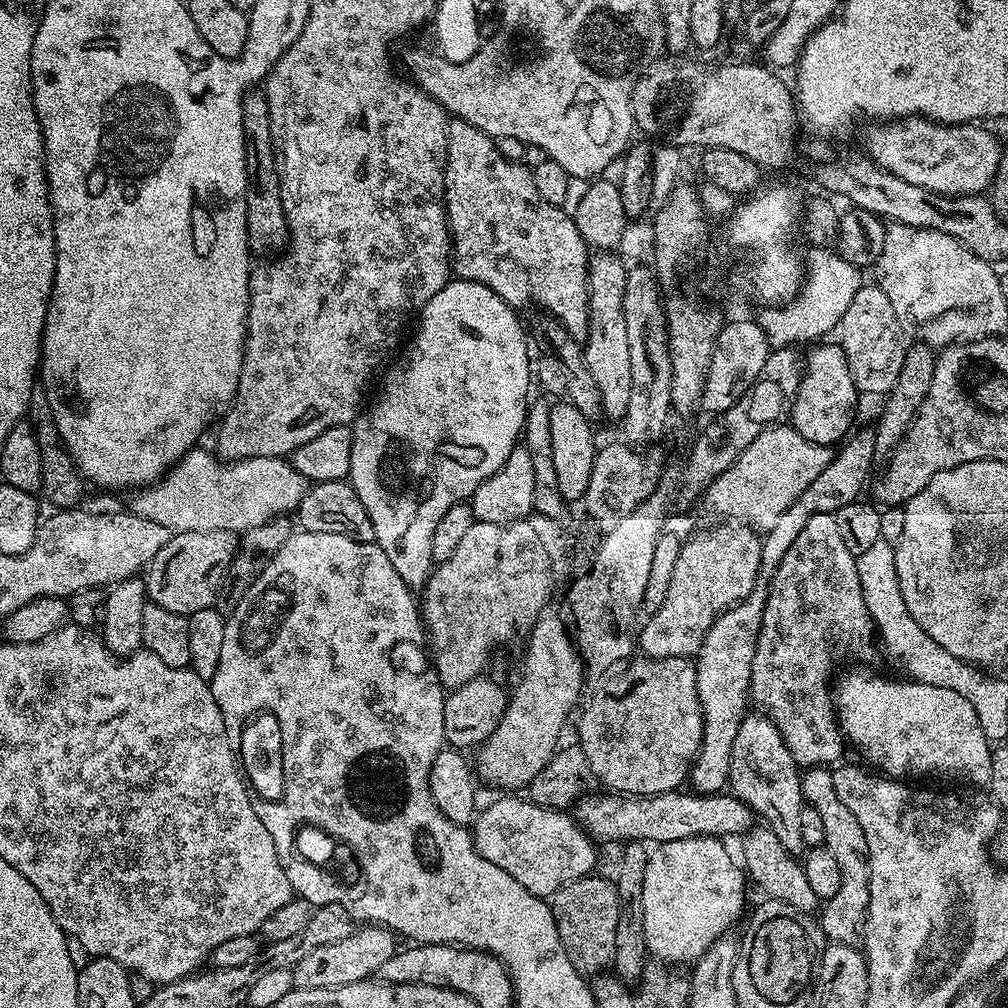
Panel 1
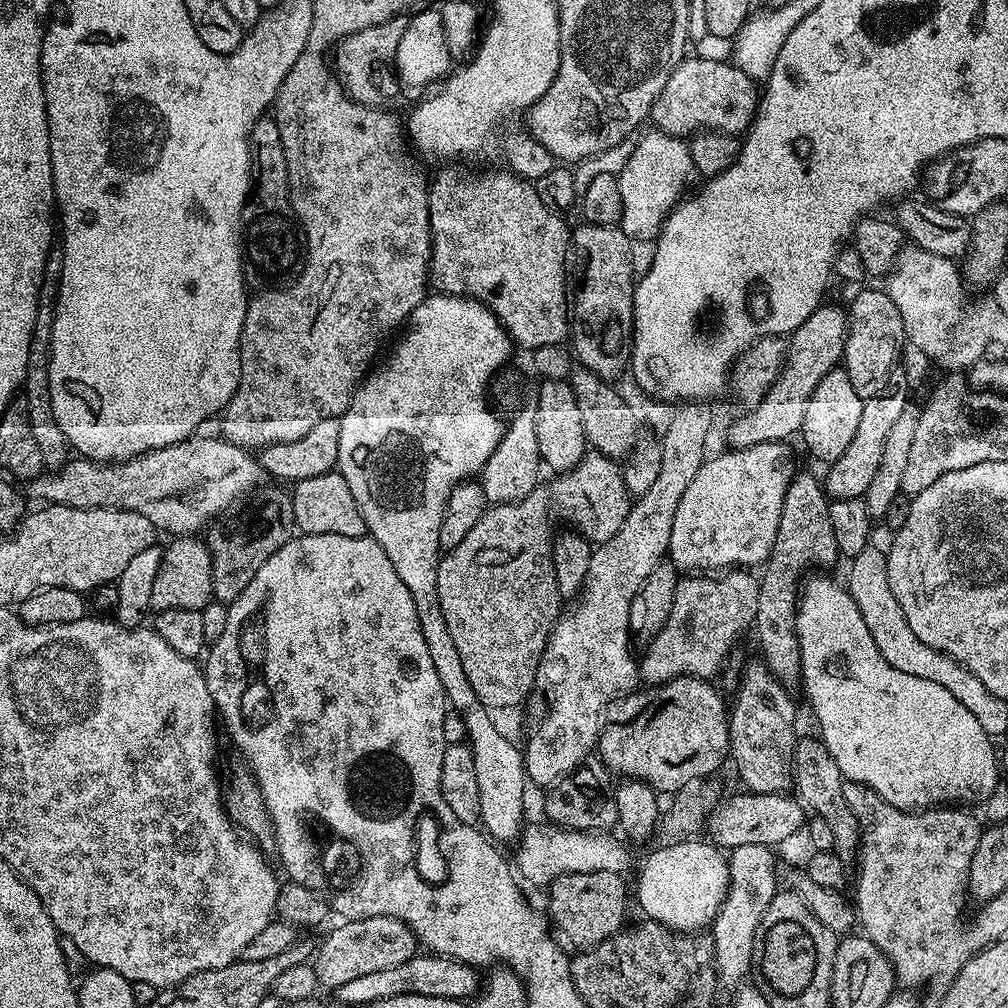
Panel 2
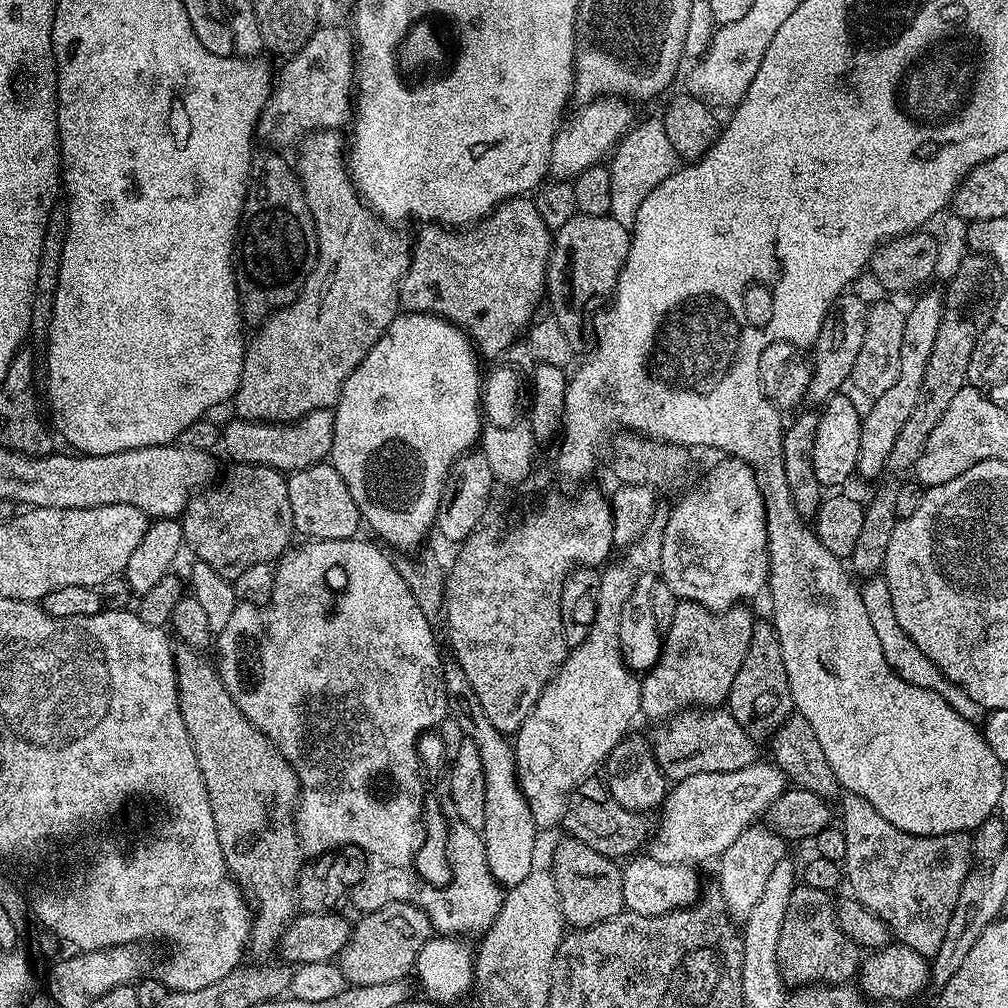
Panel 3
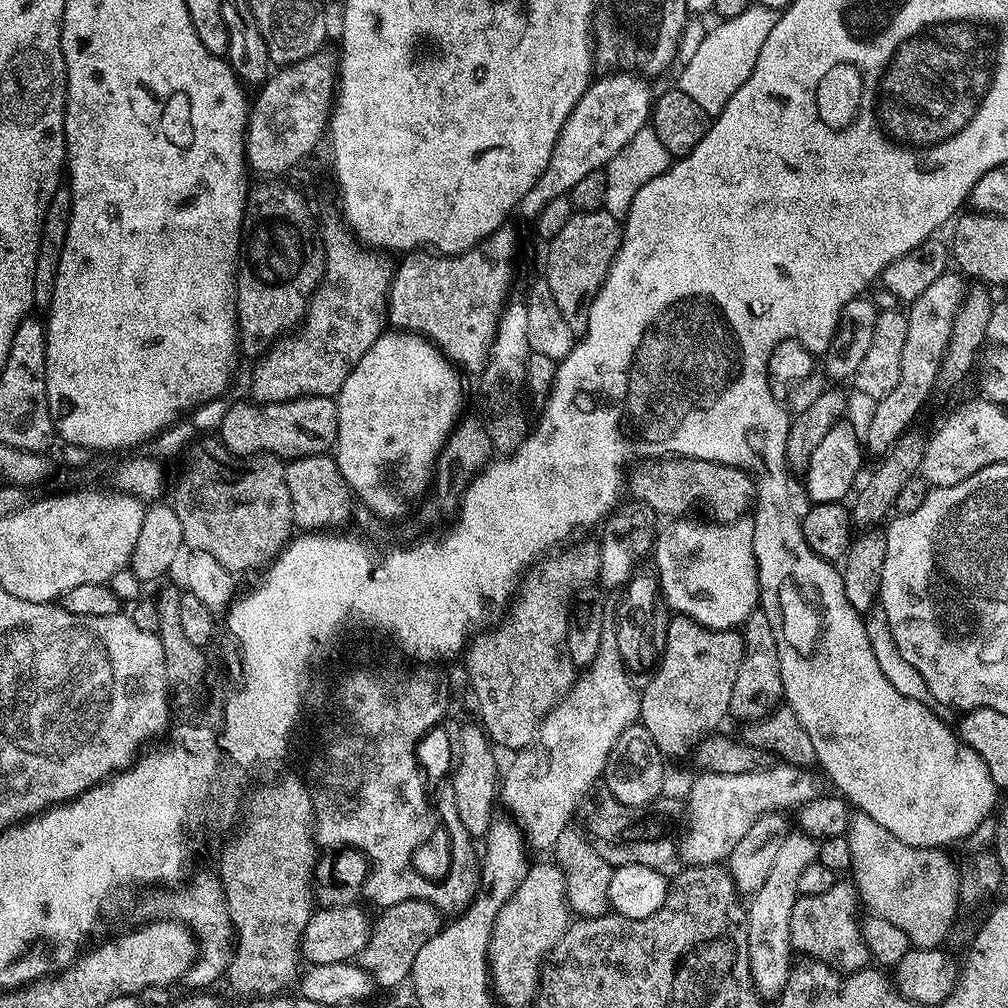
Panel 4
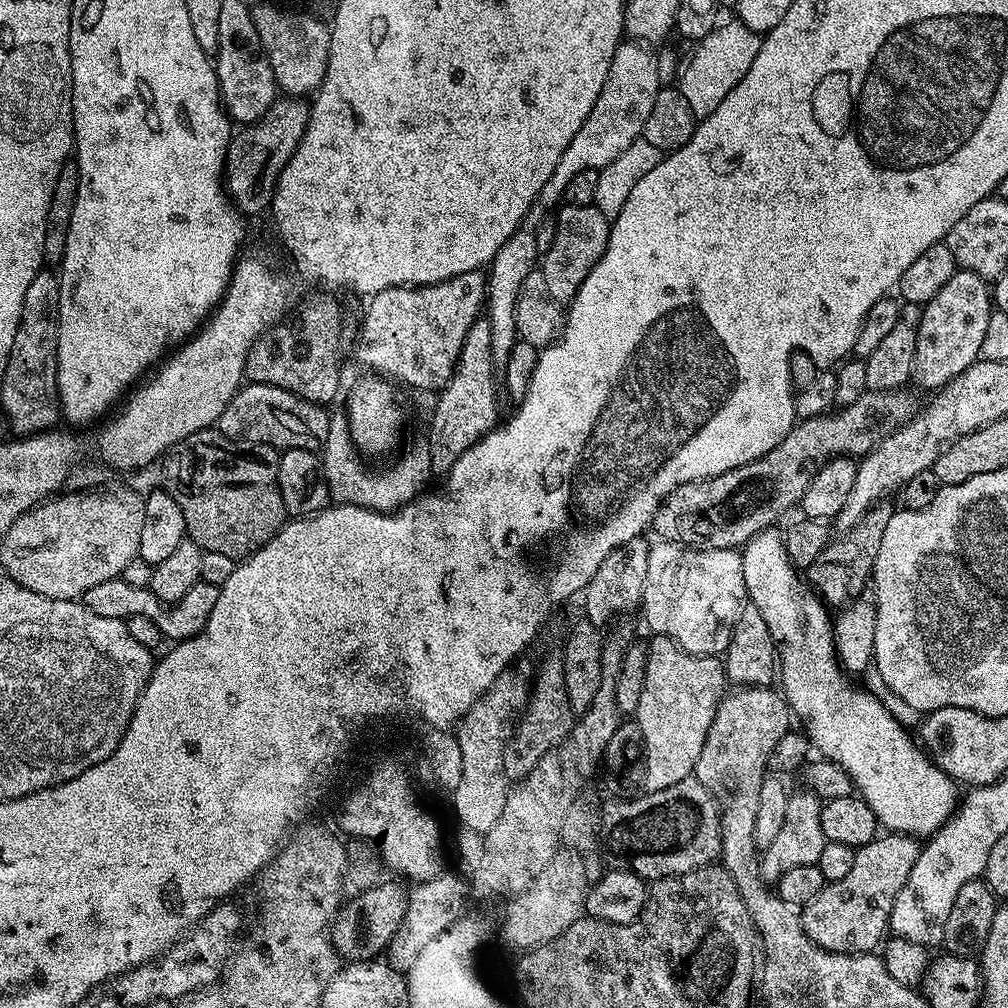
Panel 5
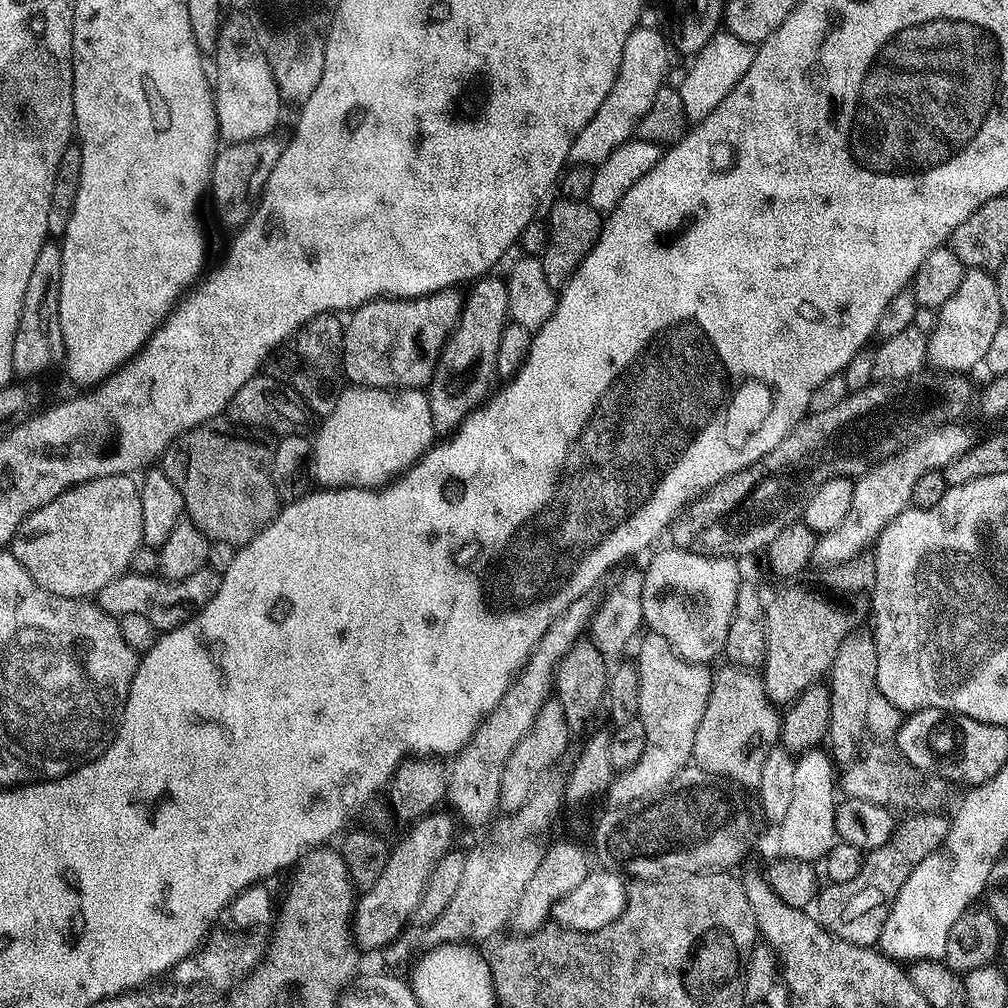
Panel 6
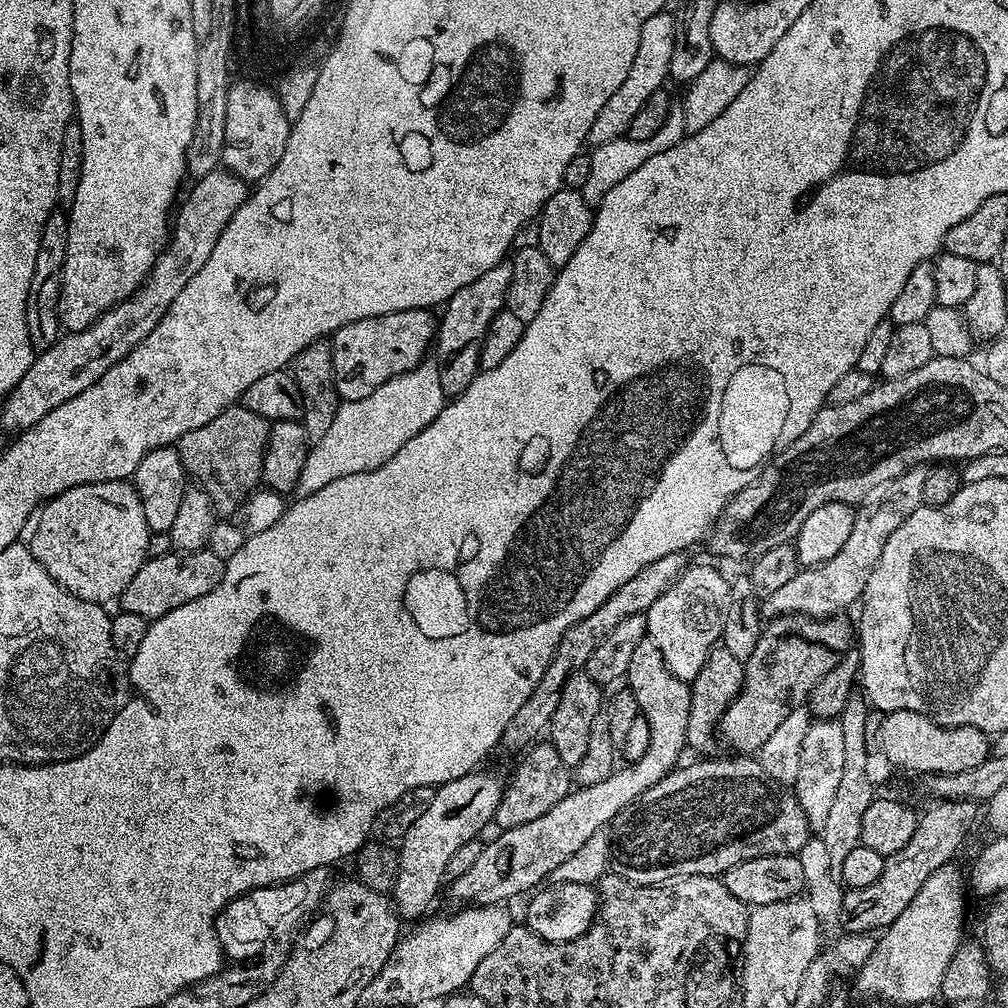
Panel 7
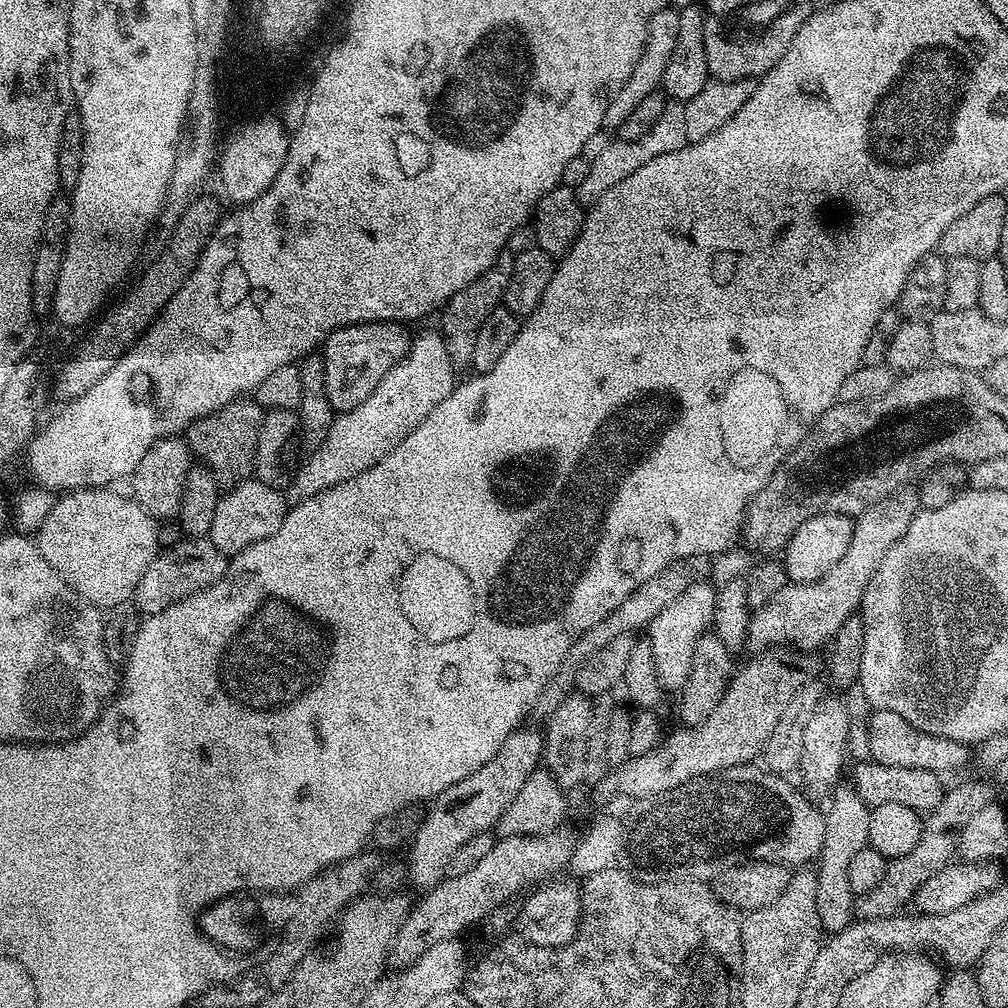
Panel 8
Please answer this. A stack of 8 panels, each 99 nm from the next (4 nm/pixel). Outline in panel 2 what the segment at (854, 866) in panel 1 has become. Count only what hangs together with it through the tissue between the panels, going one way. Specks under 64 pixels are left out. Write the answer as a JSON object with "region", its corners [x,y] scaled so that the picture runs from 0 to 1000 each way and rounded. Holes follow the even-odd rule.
{"region":[[[813,732],[808,734],[791,733],[790,741],[786,743],[786,773],[789,781],[794,781],[792,793],[803,807],[813,810],[822,817],[827,830],[825,844],[835,851],[838,859],[844,858],[850,852],[853,844],[853,820],[851,812],[847,812],[847,804],[835,789],[835,780],[839,776],[831,762],[830,756],[824,751],[823,744]]]}

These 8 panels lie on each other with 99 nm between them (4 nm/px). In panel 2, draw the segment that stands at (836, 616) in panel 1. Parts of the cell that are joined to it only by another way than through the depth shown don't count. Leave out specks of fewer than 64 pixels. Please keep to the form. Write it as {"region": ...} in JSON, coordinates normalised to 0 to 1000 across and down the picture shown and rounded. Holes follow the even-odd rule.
{"region":[[[791,467],[780,486],[772,530],[766,548],[762,551],[760,563],[757,564],[757,566],[759,565],[758,571],[753,572],[752,609],[748,620],[750,635],[754,638],[755,648],[753,647],[753,650],[761,659],[762,664],[780,681],[786,681],[786,678],[789,680],[795,674],[793,633],[790,628],[792,588],[796,582],[796,572],[794,573],[794,570],[797,569],[798,563],[804,563],[805,560],[825,560],[828,556],[831,556],[827,526],[823,519],[822,499],[823,493],[815,483],[812,472],[810,476],[809,470],[806,468]]]}

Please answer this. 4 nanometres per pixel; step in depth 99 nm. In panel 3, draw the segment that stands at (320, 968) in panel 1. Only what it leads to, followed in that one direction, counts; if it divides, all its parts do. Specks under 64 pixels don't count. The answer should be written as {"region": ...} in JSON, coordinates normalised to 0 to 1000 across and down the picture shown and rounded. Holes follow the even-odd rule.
{"region":[[[384,897],[357,912],[361,913],[352,914],[349,929],[335,949],[335,957],[346,977],[372,978],[374,974],[402,971],[412,961],[419,938],[431,928],[427,911],[410,897]]]}

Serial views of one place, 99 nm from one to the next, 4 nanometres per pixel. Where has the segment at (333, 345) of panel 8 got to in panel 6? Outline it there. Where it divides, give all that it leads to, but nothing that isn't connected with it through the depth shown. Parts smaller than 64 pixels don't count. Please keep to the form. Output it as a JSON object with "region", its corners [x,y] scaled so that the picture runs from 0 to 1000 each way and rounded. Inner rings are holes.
{"region":[[[439,286],[426,294],[409,298],[378,296],[352,307],[341,321],[341,376],[346,382],[359,385],[420,386],[433,371],[433,360],[440,340],[456,314],[458,294],[452,286]]]}

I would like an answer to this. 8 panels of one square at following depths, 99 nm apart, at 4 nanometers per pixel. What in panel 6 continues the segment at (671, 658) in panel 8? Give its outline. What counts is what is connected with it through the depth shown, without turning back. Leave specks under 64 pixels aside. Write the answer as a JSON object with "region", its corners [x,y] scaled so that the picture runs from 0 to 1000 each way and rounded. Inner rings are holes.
{"region":[[[664,542],[664,544],[657,545],[644,558],[643,563],[638,564],[637,609],[639,618],[646,626],[657,629],[657,633],[665,637],[671,650],[685,659],[705,660],[705,655],[710,650],[713,652],[718,646],[720,629],[724,625],[724,613],[728,609],[732,581],[736,574],[736,568],[730,560],[733,559],[721,552],[697,552]]]}

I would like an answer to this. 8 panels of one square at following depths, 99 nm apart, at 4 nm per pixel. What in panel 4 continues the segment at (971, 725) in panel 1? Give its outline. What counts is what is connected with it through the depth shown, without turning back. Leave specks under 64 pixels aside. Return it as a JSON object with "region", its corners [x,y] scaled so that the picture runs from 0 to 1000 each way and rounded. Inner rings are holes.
{"region":[[[770,556],[770,563],[766,563],[766,567],[770,567],[770,575],[766,575],[766,571],[762,571],[762,579],[758,579],[758,575],[753,577],[754,597],[752,601],[754,606],[760,609],[764,623],[768,626],[779,697],[788,704],[789,710],[796,717],[797,723],[800,724],[801,734],[807,737],[811,759],[814,765],[818,767],[824,779],[826,776],[831,781],[828,783],[848,803],[859,807],[873,819],[878,819],[879,823],[882,823],[893,835],[897,835],[901,839],[908,841],[938,840],[964,828],[985,804],[988,798],[988,789],[990,789],[990,783],[985,773],[982,772],[978,756],[971,752],[965,742],[959,741],[949,730],[949,727],[945,723],[943,725],[924,705],[925,702],[922,699],[893,688],[879,675],[873,659],[869,656],[863,635],[861,635],[858,616],[839,594],[836,568],[824,557],[817,556],[817,567],[813,567],[813,563],[810,563],[810,579],[806,579],[806,563],[798,563],[798,567],[802,567],[802,575],[798,575],[798,579],[794,579],[794,556],[790,556],[790,567],[786,567],[786,571],[782,571],[782,563],[778,563],[778,560],[782,560],[782,556]]]}

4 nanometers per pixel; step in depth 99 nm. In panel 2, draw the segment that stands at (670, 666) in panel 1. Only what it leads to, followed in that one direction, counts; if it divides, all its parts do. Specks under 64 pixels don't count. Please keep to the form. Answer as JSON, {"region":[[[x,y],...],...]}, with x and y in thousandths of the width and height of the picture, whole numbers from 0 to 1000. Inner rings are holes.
{"region":[[[690,671],[662,675],[654,680],[652,687],[655,688],[651,690],[644,714],[604,717],[596,725],[593,750],[595,746],[600,760],[612,766],[613,771],[635,774],[655,788],[671,788],[689,779],[695,772],[702,772],[709,762],[717,760],[718,754],[720,758],[724,750],[720,694],[718,698],[706,681],[703,676],[693,675]]]}

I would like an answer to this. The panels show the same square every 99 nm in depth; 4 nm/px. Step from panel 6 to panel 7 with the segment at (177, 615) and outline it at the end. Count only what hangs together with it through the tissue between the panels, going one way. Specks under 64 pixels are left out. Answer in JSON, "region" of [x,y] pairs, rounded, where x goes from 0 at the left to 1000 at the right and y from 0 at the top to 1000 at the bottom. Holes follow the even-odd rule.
{"region":[[[206,543],[195,548],[166,547],[160,552],[152,551],[144,556],[137,569],[129,573],[129,581],[125,581],[117,593],[122,606],[137,609],[148,617],[159,615],[169,609],[169,605],[177,605],[177,601],[185,601],[185,597],[192,597],[208,589],[208,585],[220,577],[224,557],[216,554],[216,550],[209,548]]]}

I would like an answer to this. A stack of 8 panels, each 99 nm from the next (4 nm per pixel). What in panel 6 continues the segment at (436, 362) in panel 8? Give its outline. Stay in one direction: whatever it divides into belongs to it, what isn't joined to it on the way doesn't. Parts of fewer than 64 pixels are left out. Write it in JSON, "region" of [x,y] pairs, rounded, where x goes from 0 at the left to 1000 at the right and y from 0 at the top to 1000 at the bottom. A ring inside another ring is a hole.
{"region":[[[342,384],[335,403],[316,418],[317,426],[310,437],[308,472],[317,484],[380,484],[412,460],[434,436],[435,430],[427,413],[424,388],[416,385]]]}

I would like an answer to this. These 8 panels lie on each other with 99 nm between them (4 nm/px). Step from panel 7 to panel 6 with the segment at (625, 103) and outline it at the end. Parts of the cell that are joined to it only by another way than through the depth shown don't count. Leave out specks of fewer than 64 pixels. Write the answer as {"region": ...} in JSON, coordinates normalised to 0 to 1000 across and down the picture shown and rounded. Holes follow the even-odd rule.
{"region":[[[632,26],[621,38],[621,47],[617,50],[617,65],[613,69],[613,77],[609,77],[609,85],[605,85],[605,93],[593,105],[589,117],[577,125],[577,133],[569,137],[569,145],[565,145],[564,160],[567,163],[593,164],[613,145],[622,139],[628,138],[633,121],[641,109],[645,109],[645,101],[649,101],[649,93],[660,86],[663,75],[663,52],[665,53],[665,40],[651,28]]]}

